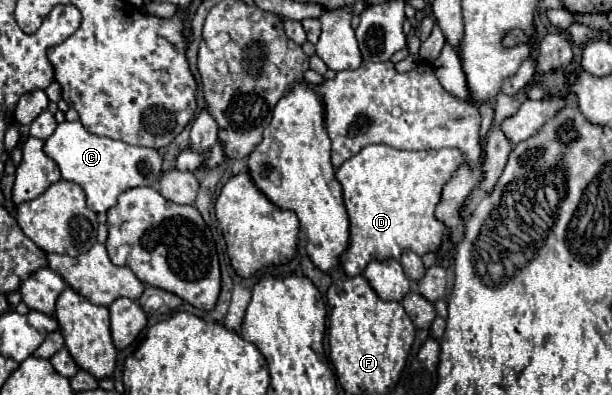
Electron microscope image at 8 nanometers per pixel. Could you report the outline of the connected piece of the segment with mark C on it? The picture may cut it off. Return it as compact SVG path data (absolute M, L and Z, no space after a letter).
M81 122L59 124L57 130L45 140L45 152L57 162L63 180L77 182L85 190L87 204L95 212L107 212L115 206L121 192L137 186L153 186L163 176L163 156L155 148L133 146L121 140L91 134Z

